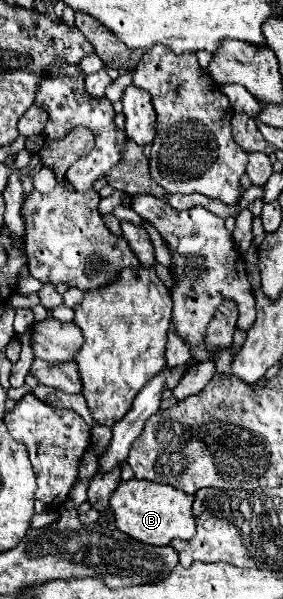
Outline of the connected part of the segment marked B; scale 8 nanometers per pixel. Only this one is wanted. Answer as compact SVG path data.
M131 479L131 481L121 481L111 495L111 511L115 517L115 527L129 537L149 543L149 545L169 545L173 539L191 539L195 535L195 519L191 513L191 503L193 497L185 495L183 491L171 487L171 485L161 485L161 483L151 483L145 479Z

